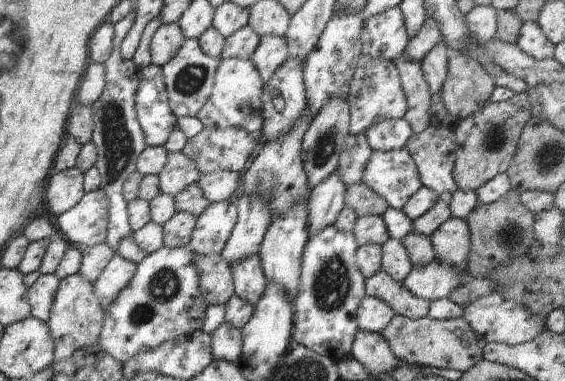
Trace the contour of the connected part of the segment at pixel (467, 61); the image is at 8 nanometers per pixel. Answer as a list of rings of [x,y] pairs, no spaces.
[[[450,54],[447,80],[440,92],[450,115],[463,119],[475,114],[491,102],[495,89],[494,80],[477,61],[464,54]]]

